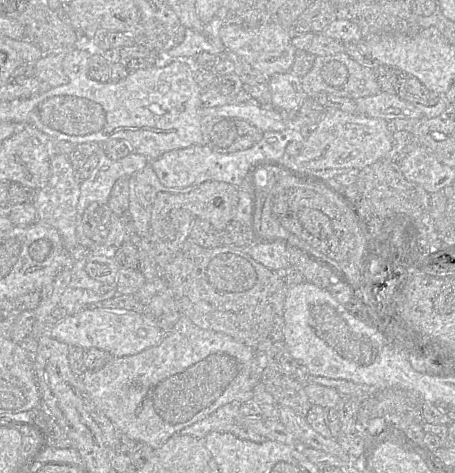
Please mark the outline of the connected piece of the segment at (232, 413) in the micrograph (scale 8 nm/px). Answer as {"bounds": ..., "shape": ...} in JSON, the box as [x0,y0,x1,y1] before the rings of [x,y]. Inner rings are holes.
{"bounds":[180,402,267,443],"shape":[[[232,402],[218,408],[204,419],[182,429],[180,435],[188,435],[203,440],[209,433],[229,433],[241,440],[256,443],[267,441],[245,427],[241,426],[240,405],[243,403]]]}

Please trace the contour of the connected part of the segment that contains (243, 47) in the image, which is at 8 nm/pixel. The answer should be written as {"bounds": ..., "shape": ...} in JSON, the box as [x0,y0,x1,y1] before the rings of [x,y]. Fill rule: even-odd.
{"bounds":[219,23,297,80],"shape":[[[274,23],[255,27],[223,24],[219,36],[226,50],[242,57],[253,69],[260,72],[268,80],[273,74],[285,73],[291,70],[297,49],[292,43],[293,34],[291,29],[286,29]]]}

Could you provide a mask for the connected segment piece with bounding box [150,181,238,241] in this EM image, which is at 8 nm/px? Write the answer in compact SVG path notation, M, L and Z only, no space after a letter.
M207 181L200 184L194 190L184 194L171 194L160 192L157 194L151 206L150 226L154 239L169 241L163 234L163 222L169 216L172 209L185 209L195 218L208 221L217 231L222 231L234 220L238 206L238 188L220 181Z

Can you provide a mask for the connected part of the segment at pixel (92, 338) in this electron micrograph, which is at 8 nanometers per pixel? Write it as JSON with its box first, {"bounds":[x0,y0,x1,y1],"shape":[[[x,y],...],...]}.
{"bounds":[48,307,166,358],"shape":[[[85,307],[49,328],[48,334],[69,346],[79,346],[85,350],[98,349],[120,358],[157,346],[166,333],[149,314]]]}

